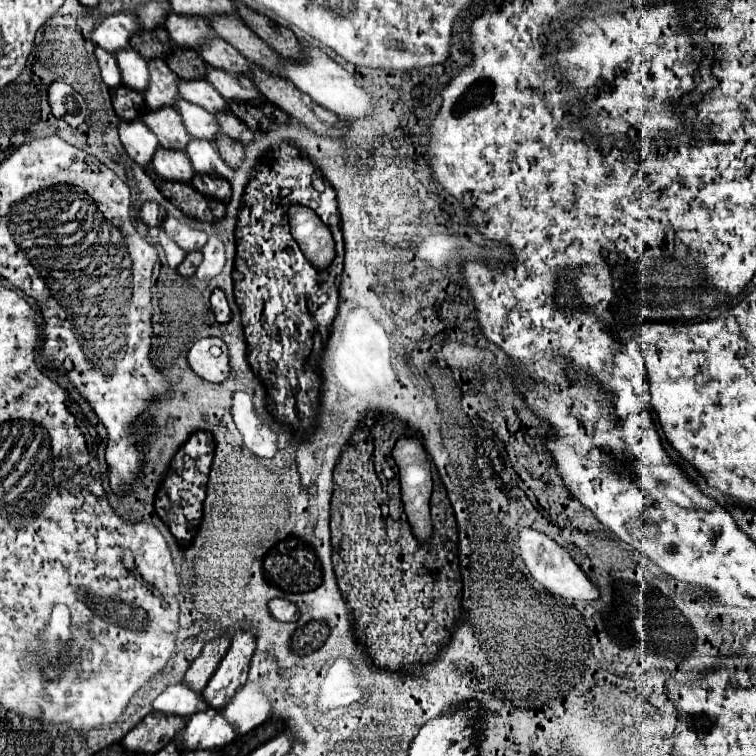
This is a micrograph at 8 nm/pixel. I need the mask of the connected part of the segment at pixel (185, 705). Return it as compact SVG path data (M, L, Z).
M185 682L173 684L169 686L161 696L157 696L157 700L153 702L153 710L155 712L163 712L163 714L177 714L183 718L193 716L199 710L207 710L207 702L203 700L201 692L195 692L193 688L189 688Z

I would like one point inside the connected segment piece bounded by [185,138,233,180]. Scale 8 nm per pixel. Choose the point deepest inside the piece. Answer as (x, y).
(203, 155)

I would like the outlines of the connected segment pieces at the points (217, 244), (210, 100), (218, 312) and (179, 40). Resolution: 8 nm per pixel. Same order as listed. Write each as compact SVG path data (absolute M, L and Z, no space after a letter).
M209 236L209 242L203 246L203 262L199 264L195 276L199 280L211 280L215 278L223 266L225 266L225 244L219 236Z
M179 80L179 96L217 114L227 108L227 100L207 80Z
M215 290L213 296L211 296L211 306L213 306L213 312L215 312L215 318L225 324L231 320L231 310L229 310L229 304L227 304L227 298L223 294L223 290Z
M175 12L167 14L165 28L173 42L181 48L199 48L203 44L201 30L211 30L203 16L179 16Z

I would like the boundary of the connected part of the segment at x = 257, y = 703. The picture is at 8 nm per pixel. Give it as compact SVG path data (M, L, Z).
M247 682L235 692L223 712L239 734L247 734L267 720L267 716L271 714L271 702L265 698L259 684Z

